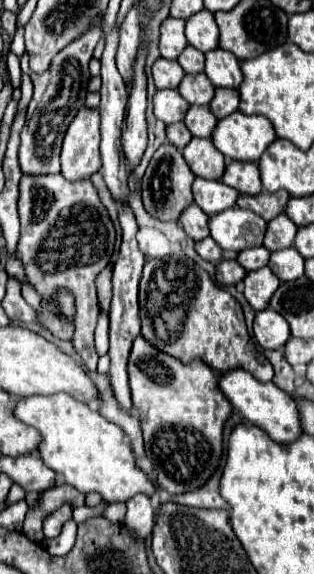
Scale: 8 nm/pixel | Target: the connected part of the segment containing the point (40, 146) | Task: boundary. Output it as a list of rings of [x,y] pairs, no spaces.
[[[98,17],[86,33],[82,33],[78,39],[68,43],[50,63],[50,67],[44,73],[32,73],[28,67],[26,55],[20,61],[22,73],[30,75],[34,83],[34,97],[30,105],[34,105],[32,113],[28,115],[22,133],[20,133],[20,149],[18,149],[18,163],[22,169],[22,175],[50,175],[60,173],[60,145],[64,141],[64,133],[70,125],[70,121],[76,117],[78,109],[84,105],[84,99],[88,95],[86,83],[90,79],[88,61],[92,57],[92,51],[96,43],[102,37],[102,17]]]

